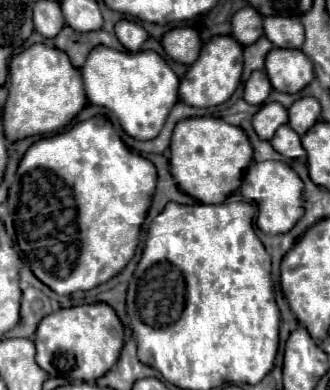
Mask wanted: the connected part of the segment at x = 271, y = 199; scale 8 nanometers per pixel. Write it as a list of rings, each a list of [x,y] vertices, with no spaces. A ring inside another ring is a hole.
[[[262,161],[252,163],[246,171],[244,183],[240,187],[246,199],[252,199],[258,205],[256,225],[264,233],[286,233],[300,219],[300,197],[302,197],[302,181],[300,177],[284,163],[284,161]]]

